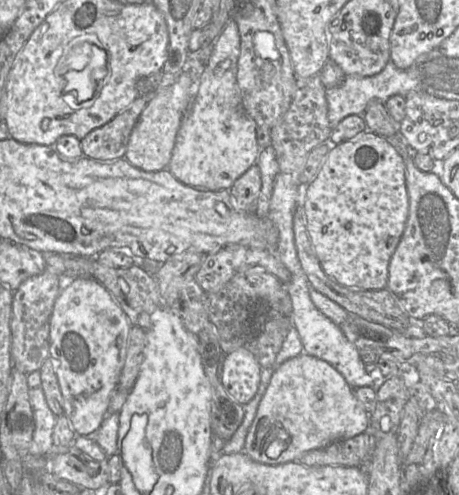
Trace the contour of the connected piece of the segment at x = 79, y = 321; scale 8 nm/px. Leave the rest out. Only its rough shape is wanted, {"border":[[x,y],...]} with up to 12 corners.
{"border":[[75,278],[50,318],[50,357],[77,435],[98,430],[132,324]]}

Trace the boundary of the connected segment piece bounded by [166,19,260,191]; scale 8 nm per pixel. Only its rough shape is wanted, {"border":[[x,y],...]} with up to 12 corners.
{"border":[[240,33],[214,43],[168,167],[229,190],[256,164],[237,83]]}

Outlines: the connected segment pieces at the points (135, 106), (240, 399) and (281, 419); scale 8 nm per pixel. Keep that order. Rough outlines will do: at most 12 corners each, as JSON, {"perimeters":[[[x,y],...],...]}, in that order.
{"perimeters":[[[155,95],[138,97],[80,140],[83,154],[123,158],[134,126]],[[246,349],[226,356],[222,384],[242,406],[257,393],[262,367]],[[329,363],[275,368],[243,453],[265,465],[365,433]]]}

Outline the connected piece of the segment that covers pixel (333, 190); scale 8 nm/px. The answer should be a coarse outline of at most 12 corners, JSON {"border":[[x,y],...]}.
{"border":[[366,130],[303,188],[331,279],[387,288],[404,161]]}

